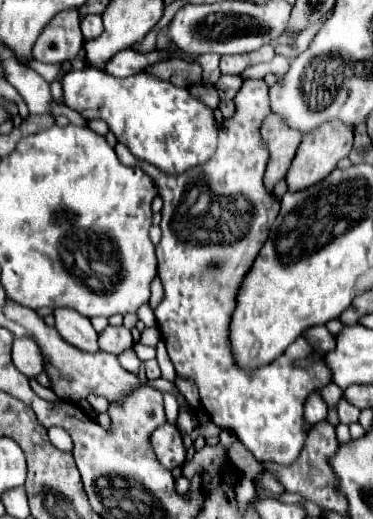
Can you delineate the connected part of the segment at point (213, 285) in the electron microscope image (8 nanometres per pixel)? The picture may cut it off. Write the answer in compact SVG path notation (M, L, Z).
M247 80L243 82L243 88L239 90L235 98L235 116L225 120L223 124L215 122L215 128L219 132L219 146L205 164L199 164L191 170L185 170L183 174L169 176L161 172L157 166L143 162L135 158L123 142L115 144L115 152L123 164L137 164L155 180L159 188L159 196L163 198L163 220L161 230L163 238L155 246L157 260L159 260L159 278L165 288L165 296L159 302L159 306L153 310L161 336L167 344L167 354L177 370L179 376L191 378L199 386L201 394L201 406L207 412L207 416L221 428L231 430L237 434L237 438L255 454L259 462L275 462L281 466L291 466L303 446L309 432L309 424L303 416L303 404L307 396L315 390L321 390L323 386L331 384L331 370L325 364L325 358L319 358L309 368L293 368L293 360L307 358L315 352L315 348L300 336L295 341L295 352L283 352L277 360L255 368L253 372L245 372L237 360L233 358L231 346L229 346L229 324L233 310L237 306L237 292L251 270L261 246L265 244L269 230L279 214L281 202L265 188L263 174L269 160L269 150L261 140L261 122L271 112L269 106L269 86L263 80Z

